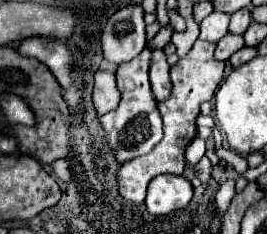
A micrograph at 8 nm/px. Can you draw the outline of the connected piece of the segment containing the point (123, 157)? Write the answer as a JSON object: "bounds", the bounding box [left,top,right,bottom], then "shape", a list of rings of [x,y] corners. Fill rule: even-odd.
{"bounds":[101,47,163,163],"shape":[[[145,47],[133,61],[119,65],[117,85],[121,91],[121,103],[115,111],[109,111],[107,115],[101,117],[101,125],[107,133],[107,141],[117,157],[117,163],[125,163],[133,157],[147,155],[163,139],[161,115],[159,115],[157,101],[153,97],[149,75],[147,75],[149,63],[151,63],[151,49]]]}

